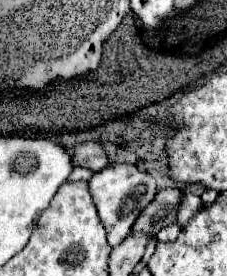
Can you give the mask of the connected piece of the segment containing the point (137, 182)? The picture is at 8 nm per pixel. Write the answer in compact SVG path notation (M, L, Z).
M111 164L89 180L91 186L91 196L95 198L99 216L103 218L103 224L107 226L107 240L115 248L119 246L131 232L131 226L143 212L143 208L155 198L157 194L157 184L155 178L147 172L141 172L135 164Z

